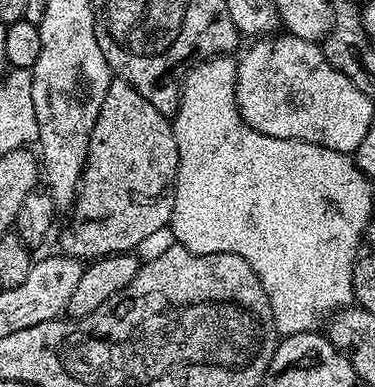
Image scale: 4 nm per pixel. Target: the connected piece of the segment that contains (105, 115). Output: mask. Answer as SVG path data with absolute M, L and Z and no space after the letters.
M114 77L107 88L107 96L103 96L103 108L99 108L99 116L91 132L85 171L81 174L77 199L71 207L73 219L61 234L60 253L71 258L92 260L103 258L106 254L133 252L140 242L147 241L164 226L166 229L173 221L178 164L179 152L172 121L161 114L155 104L143 100L131 84Z

